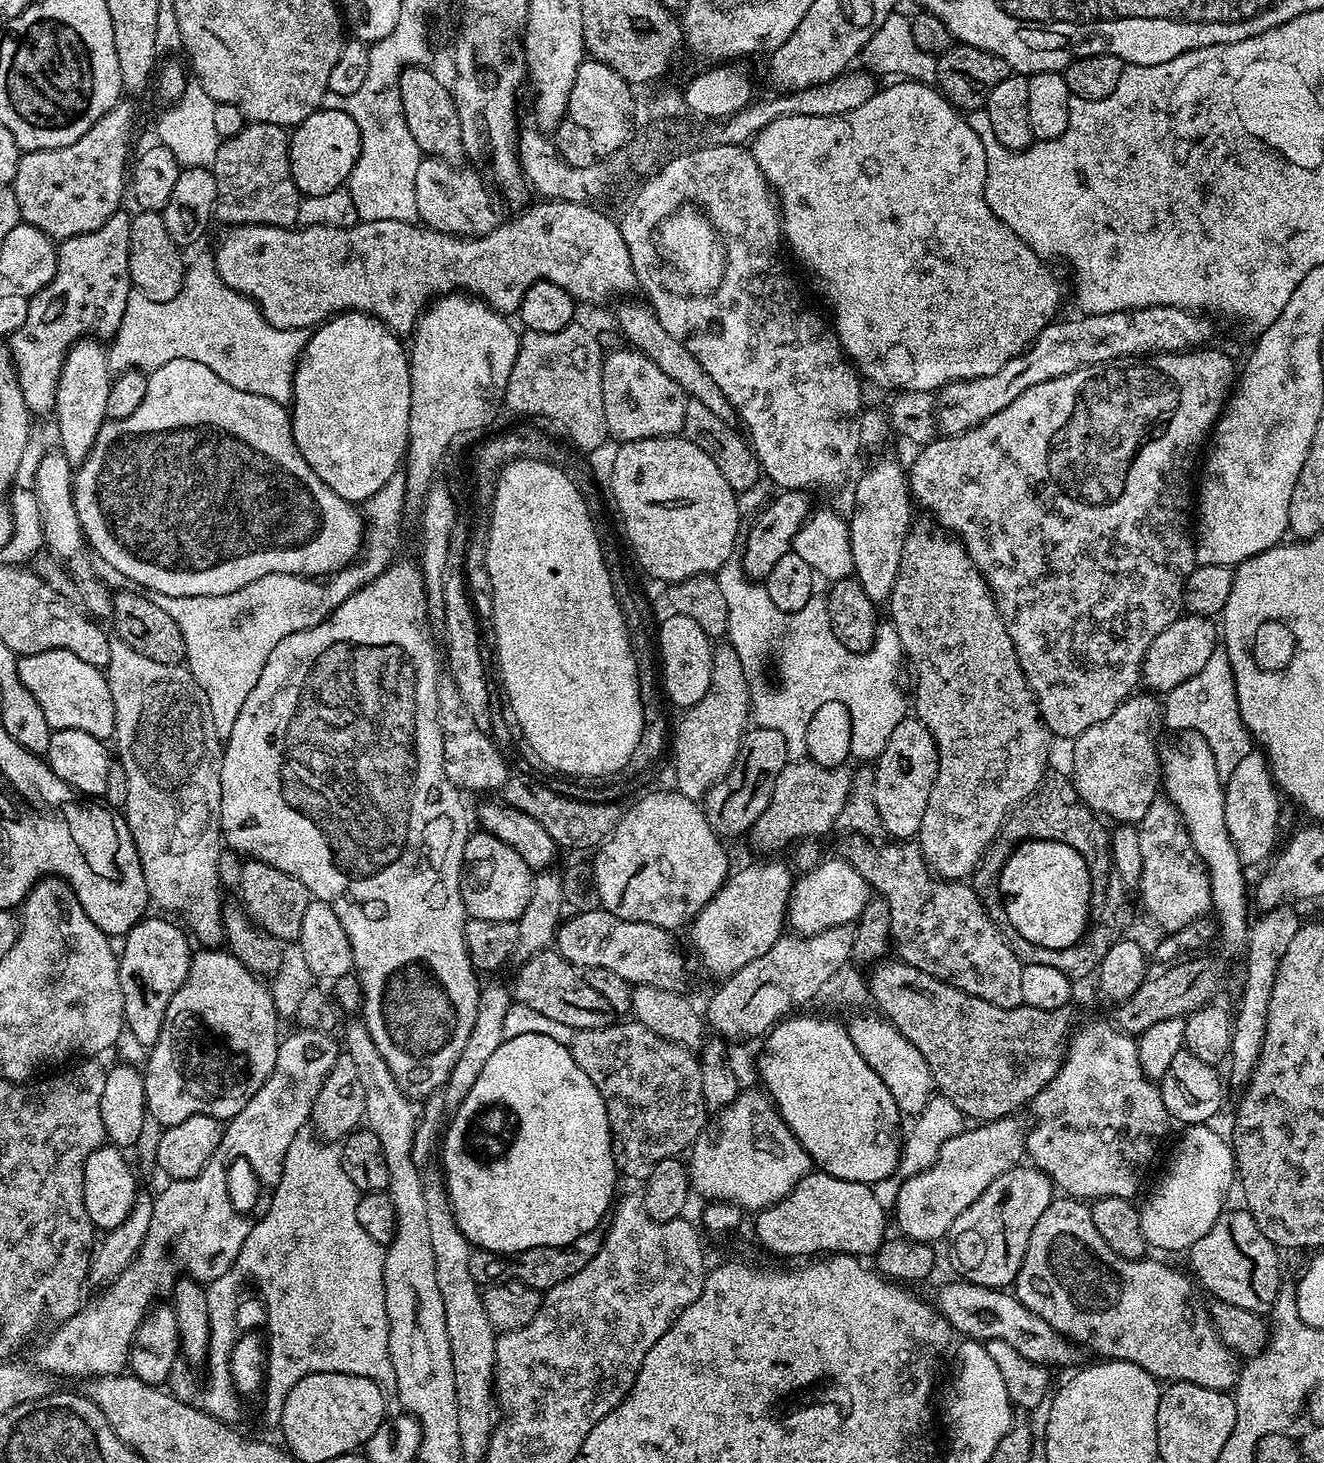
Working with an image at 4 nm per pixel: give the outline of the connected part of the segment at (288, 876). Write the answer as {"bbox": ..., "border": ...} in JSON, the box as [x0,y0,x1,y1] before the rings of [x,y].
{"bbox":[238,859,310,942],"border":[[[249,859],[242,866],[242,882],[238,889],[239,899],[248,914],[258,918],[256,927],[281,942],[299,941],[302,918],[310,899],[308,885],[298,882],[291,872],[283,872],[261,860]]]}

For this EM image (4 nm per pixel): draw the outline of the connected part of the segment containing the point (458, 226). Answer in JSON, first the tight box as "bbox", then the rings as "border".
{"bbox":[414,158,498,236],"border":[[[439,158],[421,159],[418,174],[414,178],[417,217],[427,227],[450,236],[484,236],[498,223],[492,196],[483,178],[474,169],[456,167],[460,166],[453,166]]]}

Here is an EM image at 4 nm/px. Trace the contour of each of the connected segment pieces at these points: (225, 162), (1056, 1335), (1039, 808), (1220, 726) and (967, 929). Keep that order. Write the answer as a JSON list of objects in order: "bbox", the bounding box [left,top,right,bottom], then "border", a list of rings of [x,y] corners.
[{"bbox":[210,122,302,229],"border":[[[255,122],[245,123],[240,132],[221,139],[218,154],[210,165],[216,179],[217,221],[228,224],[224,226],[265,224],[291,229],[301,219],[302,194],[290,170],[289,139],[281,125]]]},{"bbox":[938,1278,1077,1369],"border":[[[956,1278],[953,1284],[946,1285],[938,1303],[940,1315],[961,1337],[981,1342],[1001,1340],[1035,1364],[1071,1369],[1076,1360],[1077,1345],[1063,1331],[1057,1328],[1056,1332],[1051,1319],[1043,1320],[1032,1308],[1035,1307],[1019,1300],[1011,1291],[978,1286],[963,1278]]]},{"bbox":[988,771,1113,877],"border":[[[1049,771],[1040,787],[1034,794],[1030,795],[1022,803],[1009,813],[1009,817],[1004,821],[1001,828],[1001,841],[993,841],[988,851],[988,863],[990,862],[990,872],[992,877],[999,877],[999,874],[1009,858],[1011,846],[1023,843],[1025,840],[1050,840],[1062,842],[1072,849],[1078,849],[1087,863],[1091,860],[1104,860],[1104,868],[1109,873],[1113,873],[1111,863],[1111,851],[1108,849],[1108,832],[1098,824],[1098,818],[1080,800],[1069,777],[1064,777],[1055,772]]]},{"bbox":[1162,651,1250,778],"border":[[[1227,651],[1212,652],[1206,666],[1202,666],[1194,678],[1182,682],[1182,686],[1174,686],[1174,690],[1166,693],[1166,707],[1162,716],[1174,727],[1181,728],[1184,734],[1201,736],[1208,743],[1221,778],[1234,774],[1234,766],[1238,766],[1238,762],[1242,762],[1242,758],[1250,751],[1250,737],[1240,717],[1236,679],[1232,677]]]},{"bbox":[846,838,1024,1007],"border":[[[852,838],[846,859],[877,888],[877,893],[886,894],[892,919],[890,936],[900,955],[897,957],[994,1006],[1021,1007],[1024,965],[1006,946],[971,883],[937,878],[925,862],[919,843],[902,842],[893,852],[888,848],[879,852],[876,848],[863,848],[859,842]]]}]

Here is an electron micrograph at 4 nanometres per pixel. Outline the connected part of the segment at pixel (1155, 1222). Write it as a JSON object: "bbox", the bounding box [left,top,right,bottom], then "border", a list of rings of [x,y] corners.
{"bbox":[1139,1124,1237,1252],"border":[[[1193,1124],[1183,1129],[1184,1137],[1176,1148],[1176,1157],[1164,1176],[1164,1181],[1152,1192],[1152,1197],[1139,1209],[1142,1234],[1154,1249],[1180,1252],[1191,1248],[1202,1234],[1214,1226],[1221,1212],[1225,1211],[1224,1199],[1234,1188],[1237,1175],[1236,1158],[1227,1139],[1220,1140],[1212,1126]]]}

